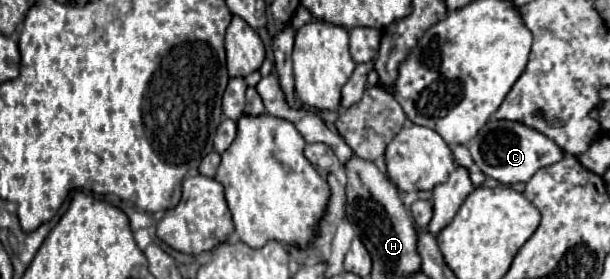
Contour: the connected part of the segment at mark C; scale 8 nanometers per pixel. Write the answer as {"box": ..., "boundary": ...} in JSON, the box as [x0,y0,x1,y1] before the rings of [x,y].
{"box":[466,118,564,184],"boundary":[[[490,118],[486,126],[478,132],[478,136],[472,138],[466,146],[472,154],[474,164],[486,176],[502,184],[528,182],[540,168],[556,164],[558,160],[564,158],[562,148],[558,148],[558,144],[554,144],[554,140],[550,140],[548,136],[542,136],[542,132],[526,128],[526,124],[518,124],[512,120],[496,120],[496,118]]]}

